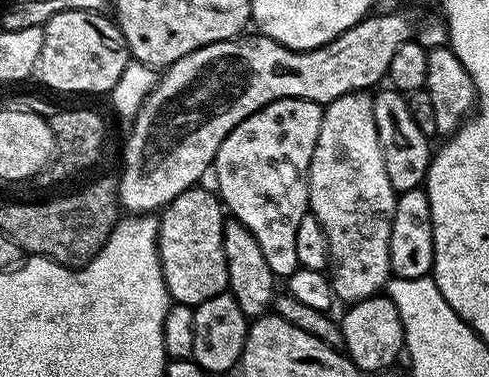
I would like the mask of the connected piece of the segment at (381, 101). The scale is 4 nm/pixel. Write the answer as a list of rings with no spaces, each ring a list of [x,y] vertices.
[[[396,89],[388,90],[378,90],[373,95],[375,125],[379,129],[379,145],[383,149],[387,181],[391,181],[394,192],[400,193],[424,184],[431,162],[431,147],[429,151],[431,139],[421,132],[419,125],[415,125],[415,117],[411,117],[408,98]]]

